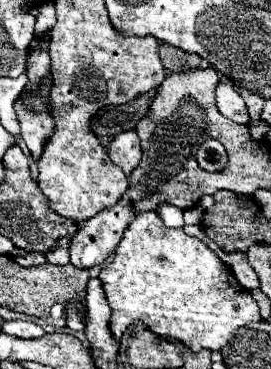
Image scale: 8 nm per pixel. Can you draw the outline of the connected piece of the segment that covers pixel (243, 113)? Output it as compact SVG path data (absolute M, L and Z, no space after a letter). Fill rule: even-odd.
M219 82L215 88L215 98L217 98L217 108L219 112L239 124L247 124L249 122L249 114L247 114L247 106L243 102L243 96L227 82Z

